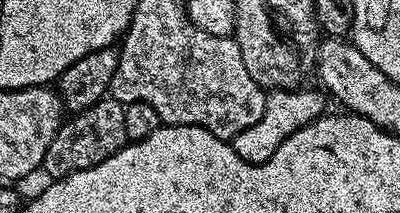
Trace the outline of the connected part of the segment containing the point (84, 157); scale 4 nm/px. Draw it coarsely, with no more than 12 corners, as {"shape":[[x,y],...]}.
{"shape":[[123,105],[68,116],[41,169],[51,179],[97,167],[128,139]]}

